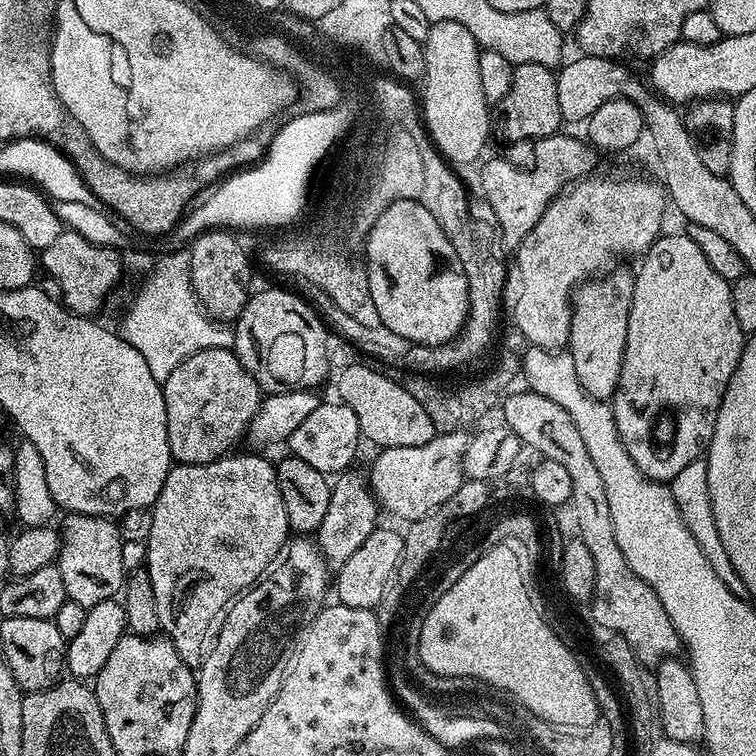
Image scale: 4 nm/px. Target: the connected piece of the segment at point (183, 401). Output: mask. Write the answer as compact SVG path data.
M211 348L186 358L170 378L162 381L162 387L166 402L166 434L176 464L205 464L229 455L235 449L232 447L245 439L262 401L262 389L232 348Z

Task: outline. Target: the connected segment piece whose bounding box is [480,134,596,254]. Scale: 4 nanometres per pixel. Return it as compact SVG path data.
M557 134L547 136L541 140L535 141L531 145L532 156L536 161L533 162L532 168L519 168L516 164L511 164L508 160L488 160L484 164L484 169L480 172L480 188L484 191L484 200L492 207L492 216L496 219L496 224L500 227L500 240L504 243L504 248L508 254L515 253L516 247L534 230L538 218L550 206L553 199L559 196L569 184L575 184L577 180L583 180L585 176L593 171L596 164L593 149L589 147L583 139L575 140L572 136Z

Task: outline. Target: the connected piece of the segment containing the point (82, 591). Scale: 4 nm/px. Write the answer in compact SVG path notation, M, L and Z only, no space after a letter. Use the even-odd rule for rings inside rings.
M73 512L63 517L64 525L59 525L60 555L58 567L62 582L66 582L69 601L84 609L98 606L98 602L119 597L124 587L126 571L122 564L124 540L107 516L87 516Z

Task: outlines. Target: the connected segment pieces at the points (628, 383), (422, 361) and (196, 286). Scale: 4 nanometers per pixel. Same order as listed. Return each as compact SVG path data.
M687 234L661 235L660 239L655 240L652 247L644 253L639 264L640 269L635 269L634 272L636 285L634 286L634 298L630 302L630 322L626 326L626 350L622 360L622 374L618 378L616 393L613 394L610 403L618 434L626 446L630 458L634 458L634 462L640 467L642 474L646 474L651 480L671 482L674 474L679 474L685 466L690 466L690 462L701 459L707 453L714 434L720 403L724 397L726 386L740 361L746 334L738 326L738 318L734 318L731 283L724 280L722 274L714 274L710 262L706 262L706 254L702 254L702 250L698 250L698 246Z
M459 175L448 180L446 188L422 188L423 200L428 202L428 208L436 213L439 220L447 228L450 242L462 262L462 270L468 279L468 293L470 294L471 306L468 308L468 321L464 324L457 339L449 344L438 346L426 346L415 344L402 334L394 334L384 324L378 326L362 326L362 322L348 320L346 326L349 328L348 336L368 356L373 356L381 365L392 368L401 368L404 373L417 372L423 376L439 377L439 372L456 372L475 360L480 360L488 352L492 343L498 340L501 331L500 312L502 316L502 305L504 302L504 283L508 280L506 264L495 260L490 253L484 252L482 245L476 241L476 232L472 229L472 212L468 209L468 196L464 193L463 179Z
M228 230L202 232L191 242L188 252L192 289L200 300L200 307L217 322L234 322L239 318L250 295L248 283L252 280L252 268L236 236L239 235Z

